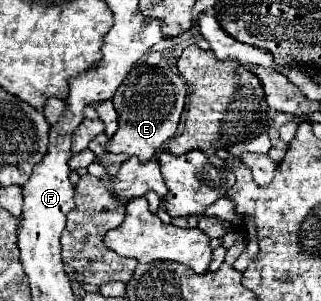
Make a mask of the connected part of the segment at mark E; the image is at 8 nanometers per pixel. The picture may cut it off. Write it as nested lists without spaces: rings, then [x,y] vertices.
[[[150,65],[134,67],[118,87],[116,95],[112,97],[120,121],[118,131],[106,143],[106,151],[136,155],[142,163],[154,159],[154,155],[162,149],[162,145],[176,135],[180,115],[184,109],[184,99],[186,99],[186,81],[182,81],[178,73]]]

